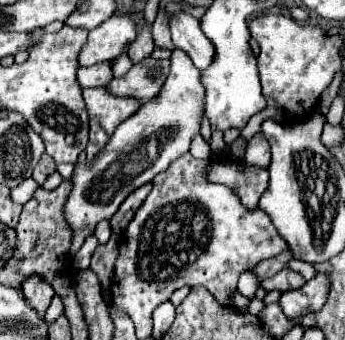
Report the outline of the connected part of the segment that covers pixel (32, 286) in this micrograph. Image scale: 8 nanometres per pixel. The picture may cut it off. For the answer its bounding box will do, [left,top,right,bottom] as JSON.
[24,277,54,319]

